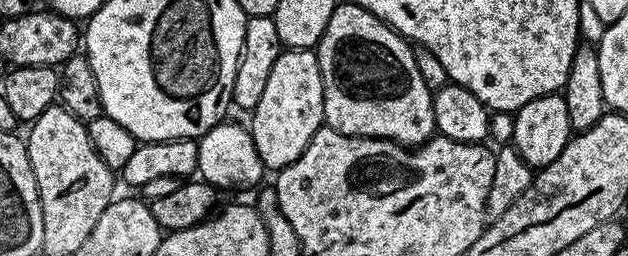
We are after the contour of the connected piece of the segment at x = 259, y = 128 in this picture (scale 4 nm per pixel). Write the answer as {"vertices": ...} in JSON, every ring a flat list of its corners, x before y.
{"vertices":[[307,48,282,50,275,66,271,66,267,86,263,86,263,98,259,98,259,106,255,106,251,113,255,150,266,169,283,169,303,154,311,138,323,126,324,101,323,78,316,51]]}

